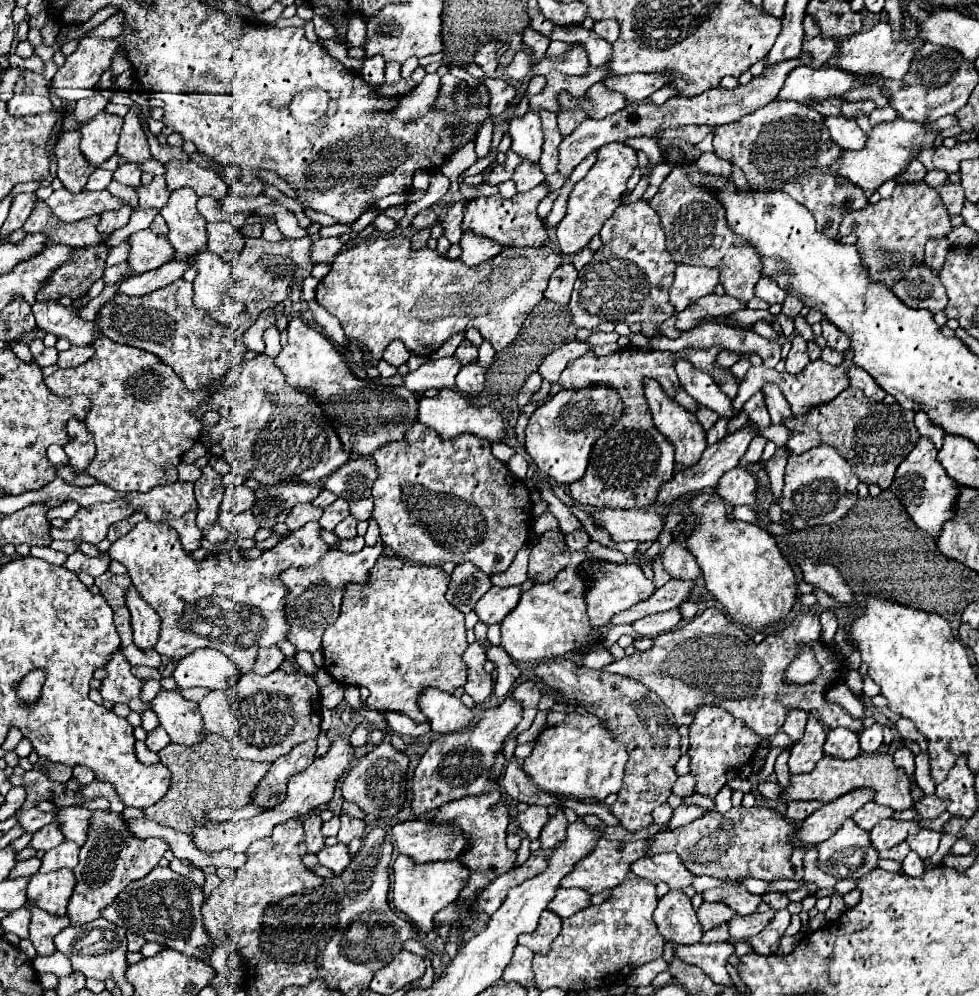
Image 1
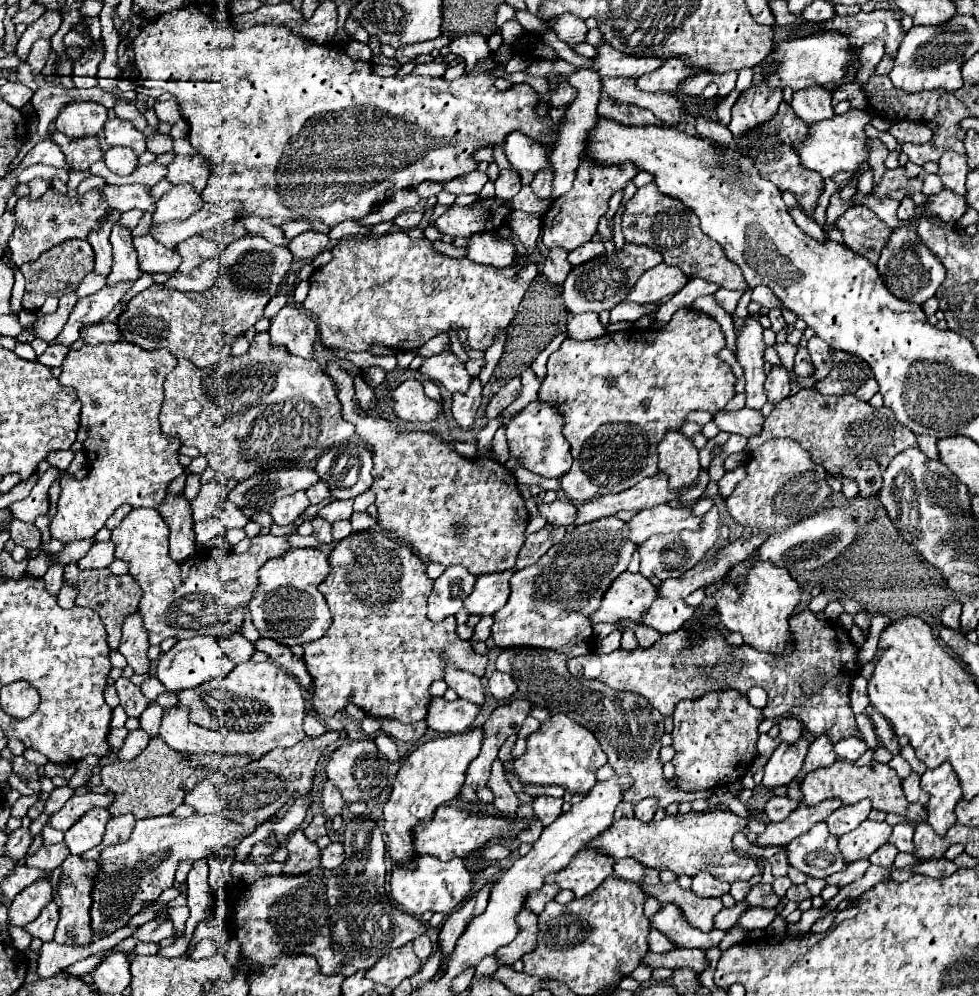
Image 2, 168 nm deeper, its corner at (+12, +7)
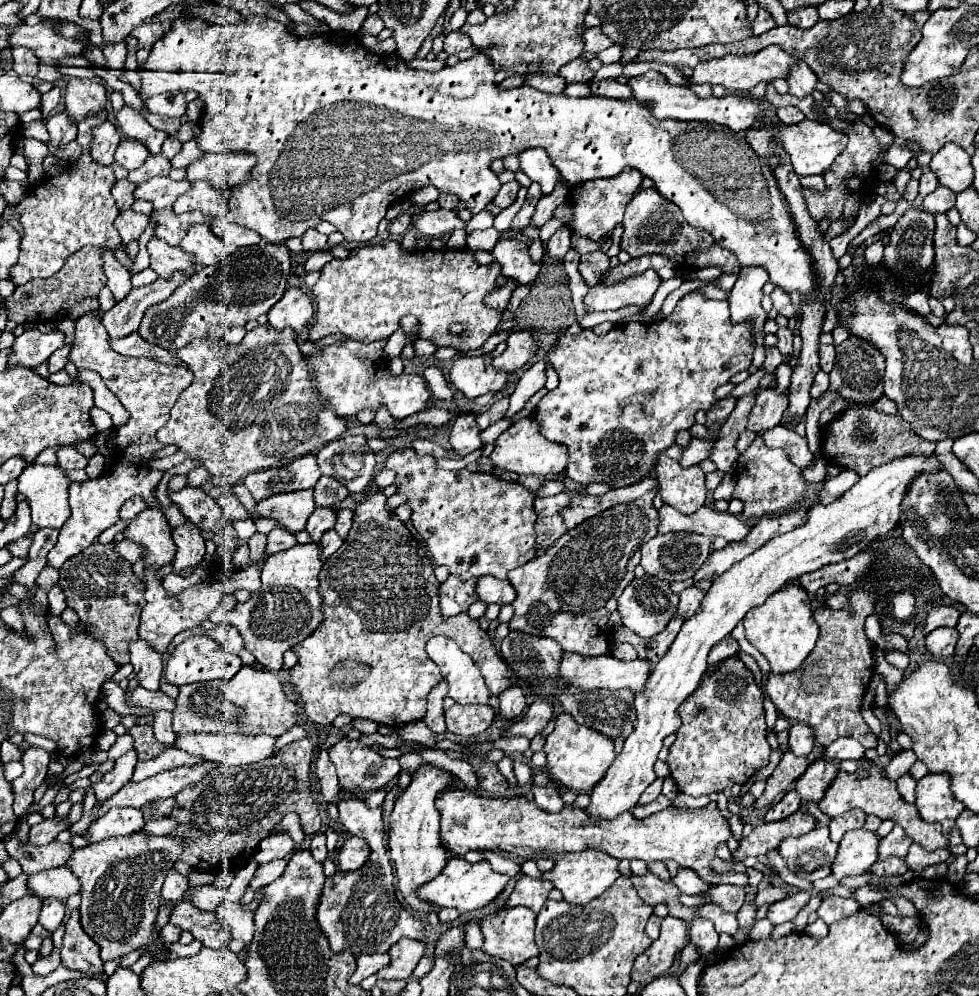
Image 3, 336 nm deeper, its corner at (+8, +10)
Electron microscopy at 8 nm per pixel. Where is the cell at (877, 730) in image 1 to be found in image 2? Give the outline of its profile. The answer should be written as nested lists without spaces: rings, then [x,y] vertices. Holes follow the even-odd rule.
[[[847,737],[847,739],[841,739],[835,743],[835,753],[839,755],[839,759],[857,761],[865,751],[867,751],[867,745],[859,737]]]

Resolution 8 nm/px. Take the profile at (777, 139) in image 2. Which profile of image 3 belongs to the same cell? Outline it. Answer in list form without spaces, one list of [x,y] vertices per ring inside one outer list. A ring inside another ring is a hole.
[[[787,106],[787,108],[777,108],[777,118],[783,124],[799,124],[805,120],[805,114],[795,106]]]

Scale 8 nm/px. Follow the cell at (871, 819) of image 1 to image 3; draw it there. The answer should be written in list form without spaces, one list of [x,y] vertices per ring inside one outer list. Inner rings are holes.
[[[861,810],[845,812],[845,814],[841,814],[841,816],[837,816],[837,818],[831,820],[831,824],[829,824],[831,840],[839,844],[845,832],[849,832],[849,830],[857,830],[857,828],[861,828],[863,824],[865,824],[865,814],[863,814]]]

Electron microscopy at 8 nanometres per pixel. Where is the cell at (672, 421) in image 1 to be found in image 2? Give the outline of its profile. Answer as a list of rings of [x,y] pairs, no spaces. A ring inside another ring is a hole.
[[[679,429],[667,431],[663,441],[659,443],[659,469],[669,475],[671,489],[681,489],[691,485],[699,471],[699,451],[693,445],[693,439],[685,437]]]

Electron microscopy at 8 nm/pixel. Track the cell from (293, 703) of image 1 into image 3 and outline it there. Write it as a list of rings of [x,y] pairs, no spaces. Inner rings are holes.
[[[243,666],[231,680],[187,684],[179,688],[177,708],[173,712],[175,734],[217,734],[217,732],[239,732],[239,734],[269,734],[281,736],[291,730],[299,716],[297,702],[291,702],[283,692],[279,672],[257,670]]]

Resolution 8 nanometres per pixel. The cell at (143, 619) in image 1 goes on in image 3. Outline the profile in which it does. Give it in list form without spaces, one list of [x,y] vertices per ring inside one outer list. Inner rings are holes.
[[[143,640],[131,642],[129,652],[131,652],[131,666],[135,672],[135,678],[139,680],[139,686],[143,686],[145,690],[157,692],[161,686],[161,674],[163,674],[161,654],[155,654]]]

